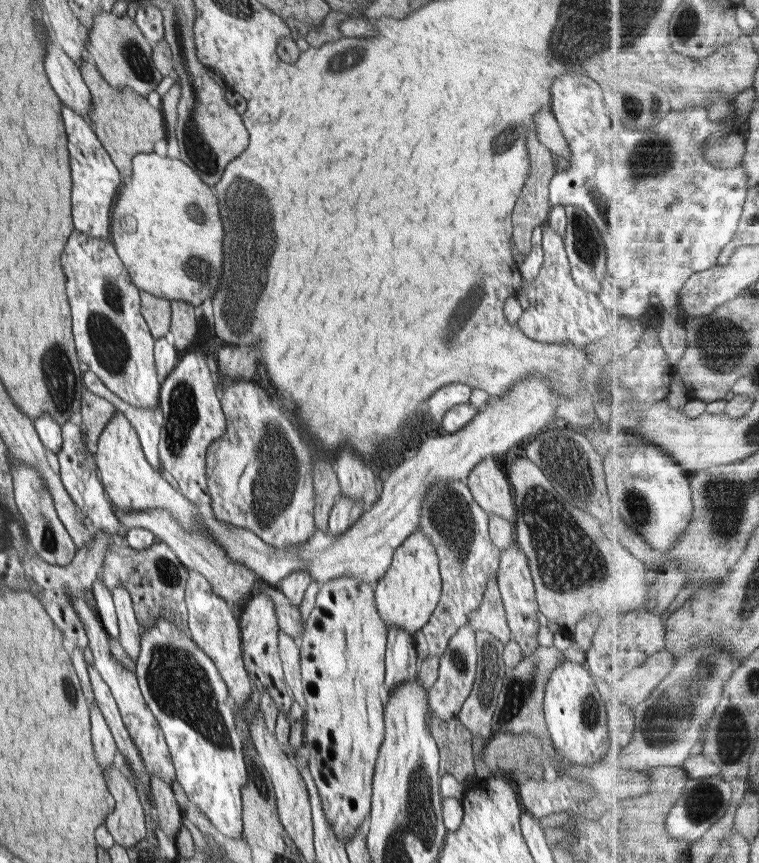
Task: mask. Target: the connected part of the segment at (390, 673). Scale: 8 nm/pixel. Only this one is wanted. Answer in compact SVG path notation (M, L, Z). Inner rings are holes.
M390 626L387 630L385 654L385 679L383 696L387 699L394 688L404 682L410 682L417 676L417 650L415 638L410 632Z

